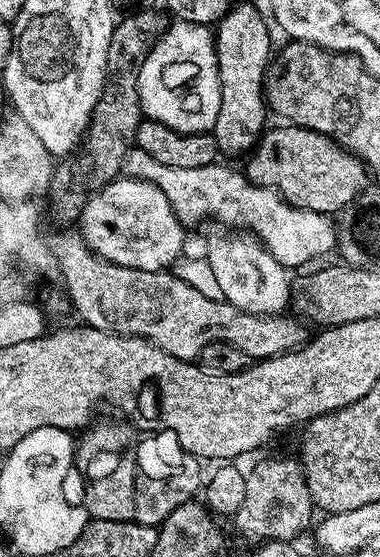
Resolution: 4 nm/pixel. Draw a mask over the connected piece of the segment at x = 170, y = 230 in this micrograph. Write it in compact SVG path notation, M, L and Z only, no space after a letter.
M120 176L114 182L100 185L100 190L86 199L83 210L77 219L79 234L89 250L99 258L113 265L127 266L129 269L166 271L170 262L183 250L184 226L171 211L169 200L161 188L151 182L142 182L136 178Z

